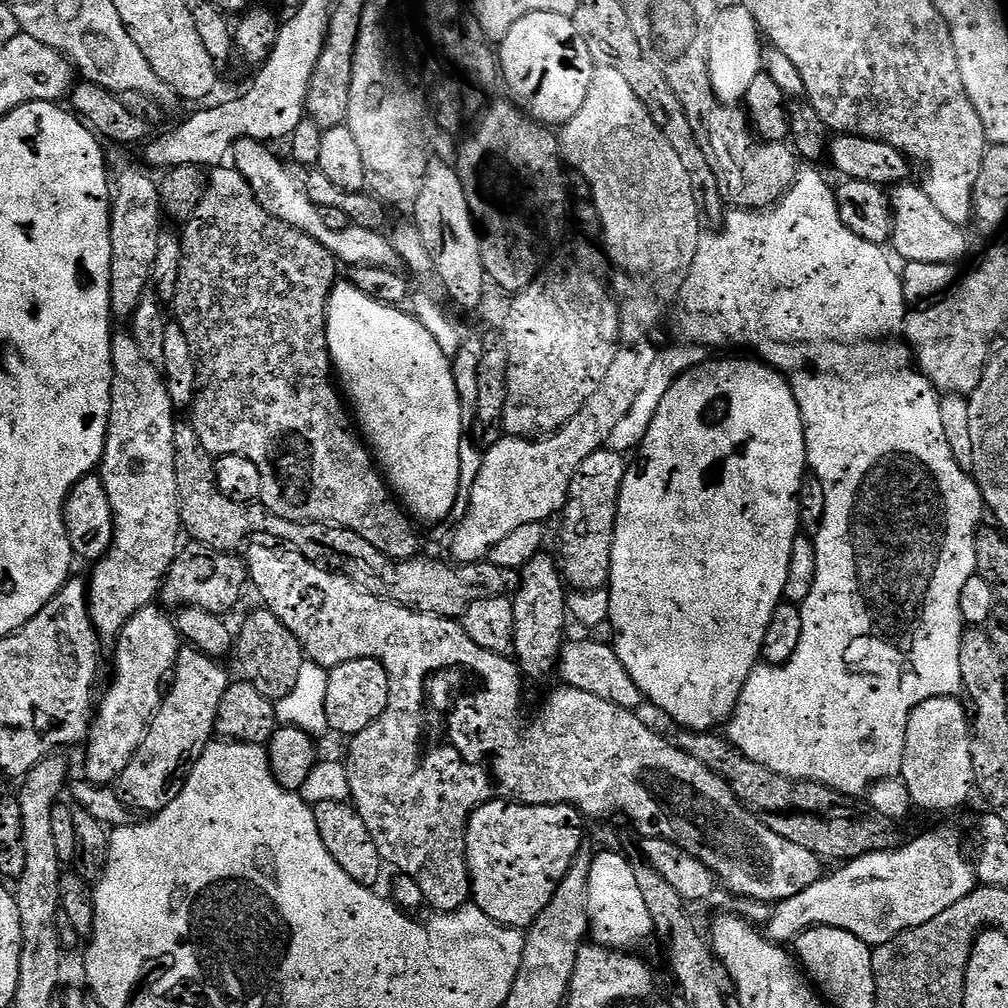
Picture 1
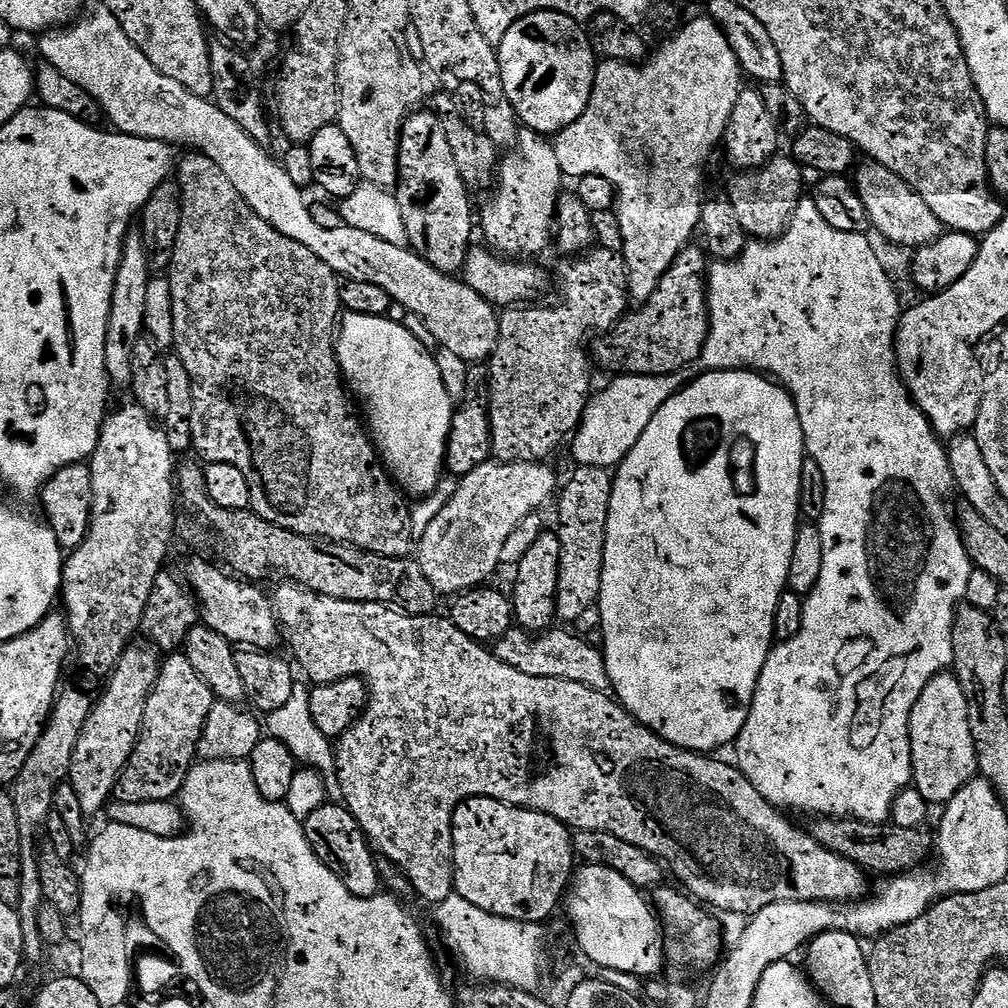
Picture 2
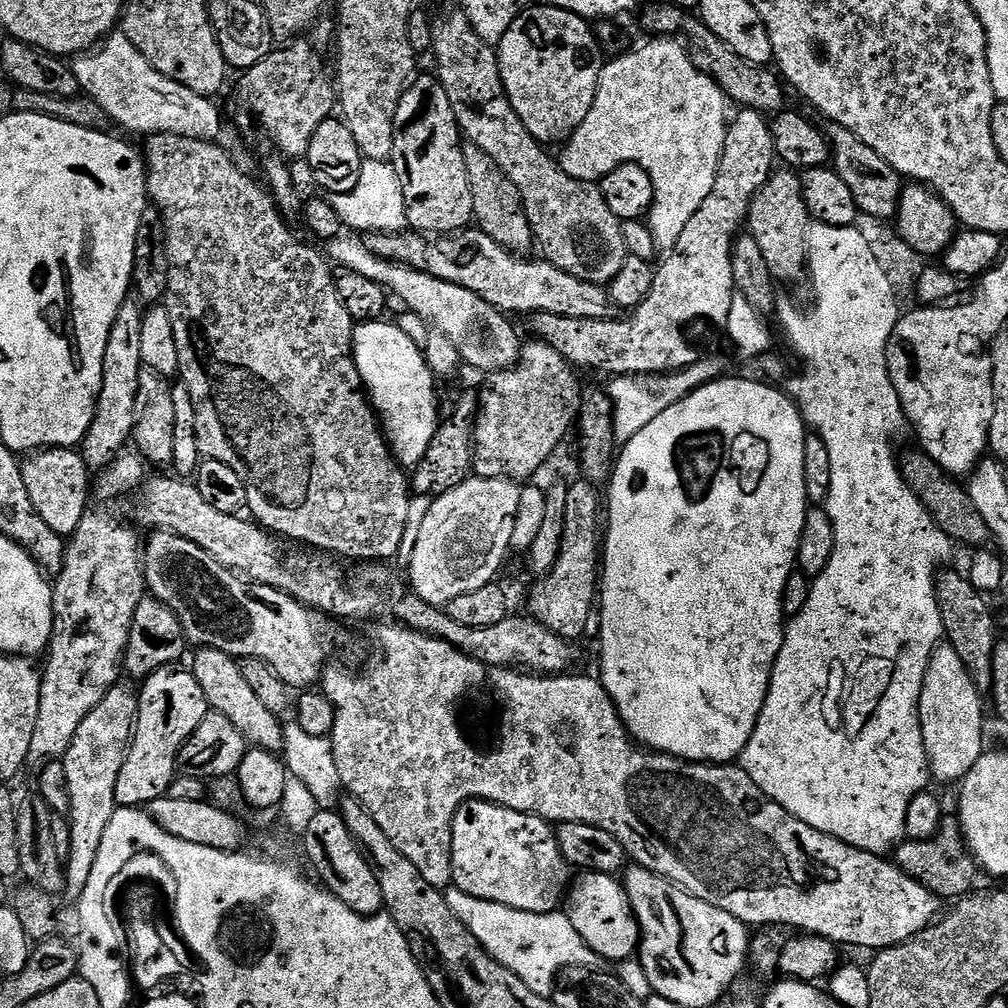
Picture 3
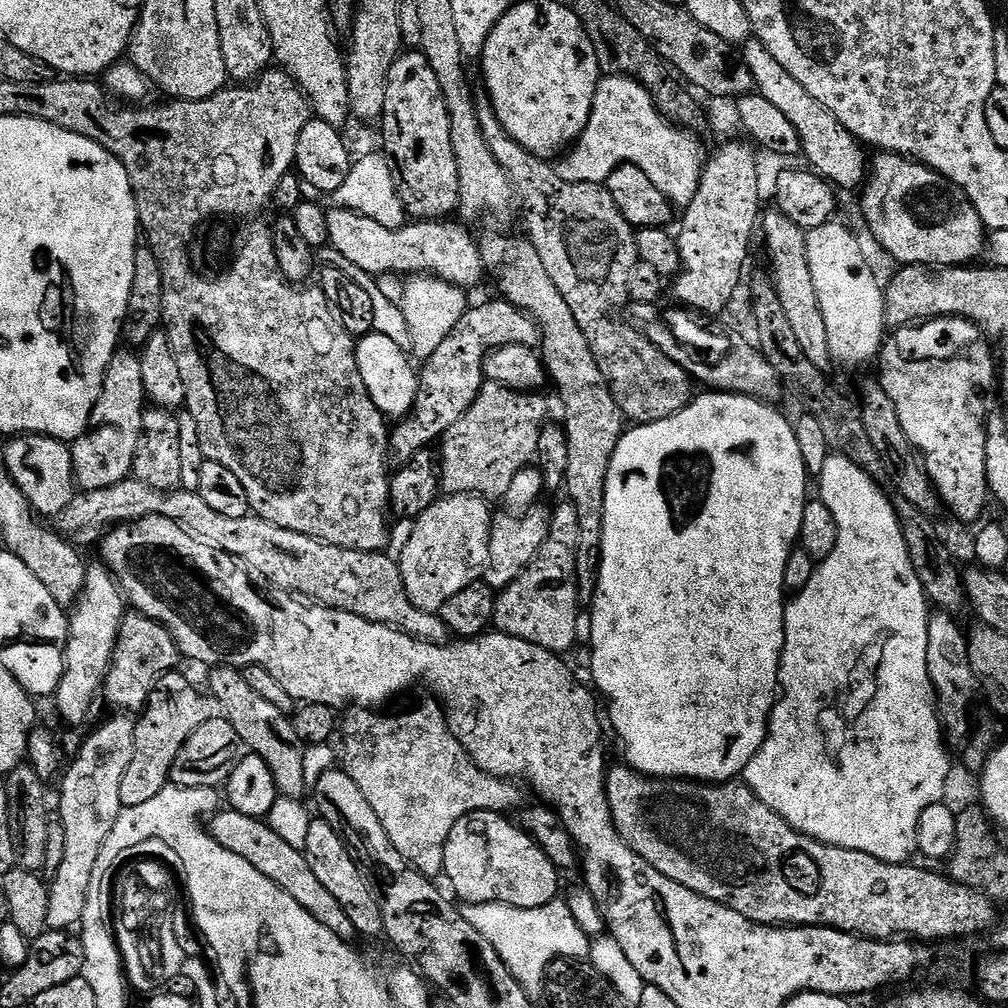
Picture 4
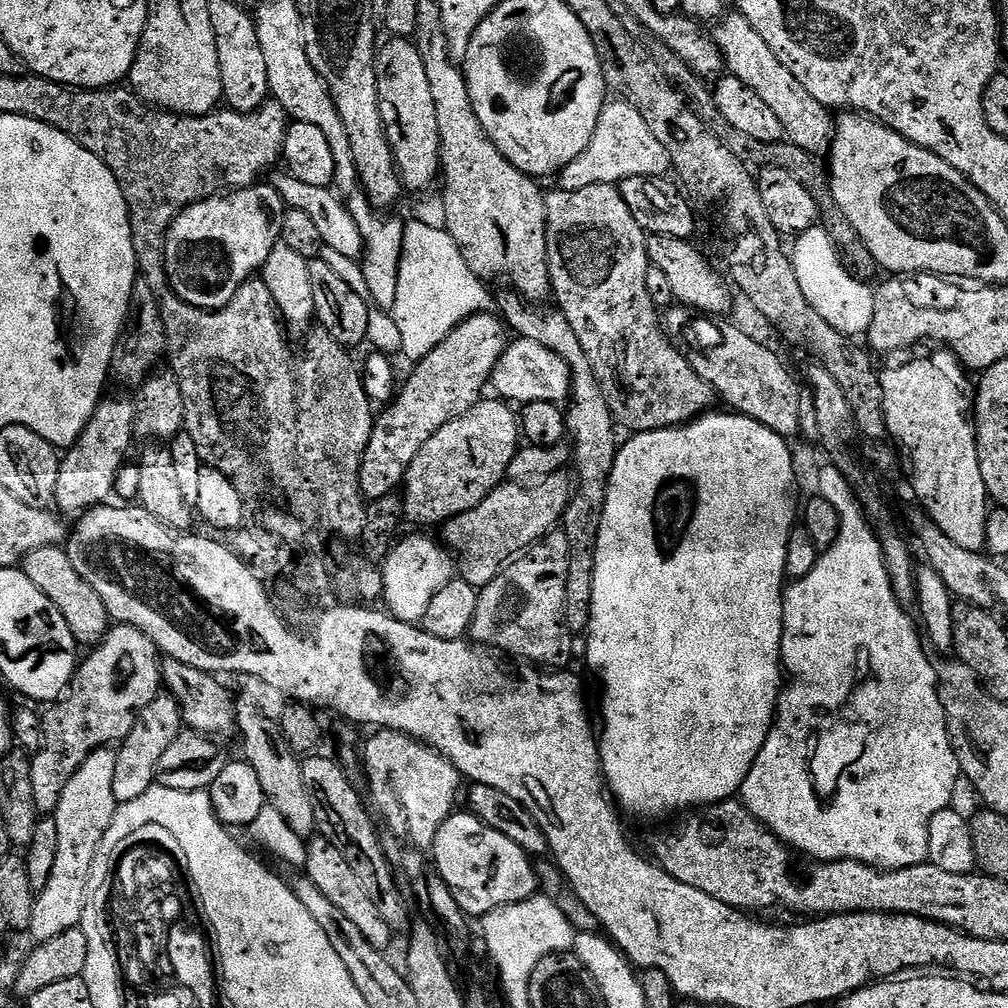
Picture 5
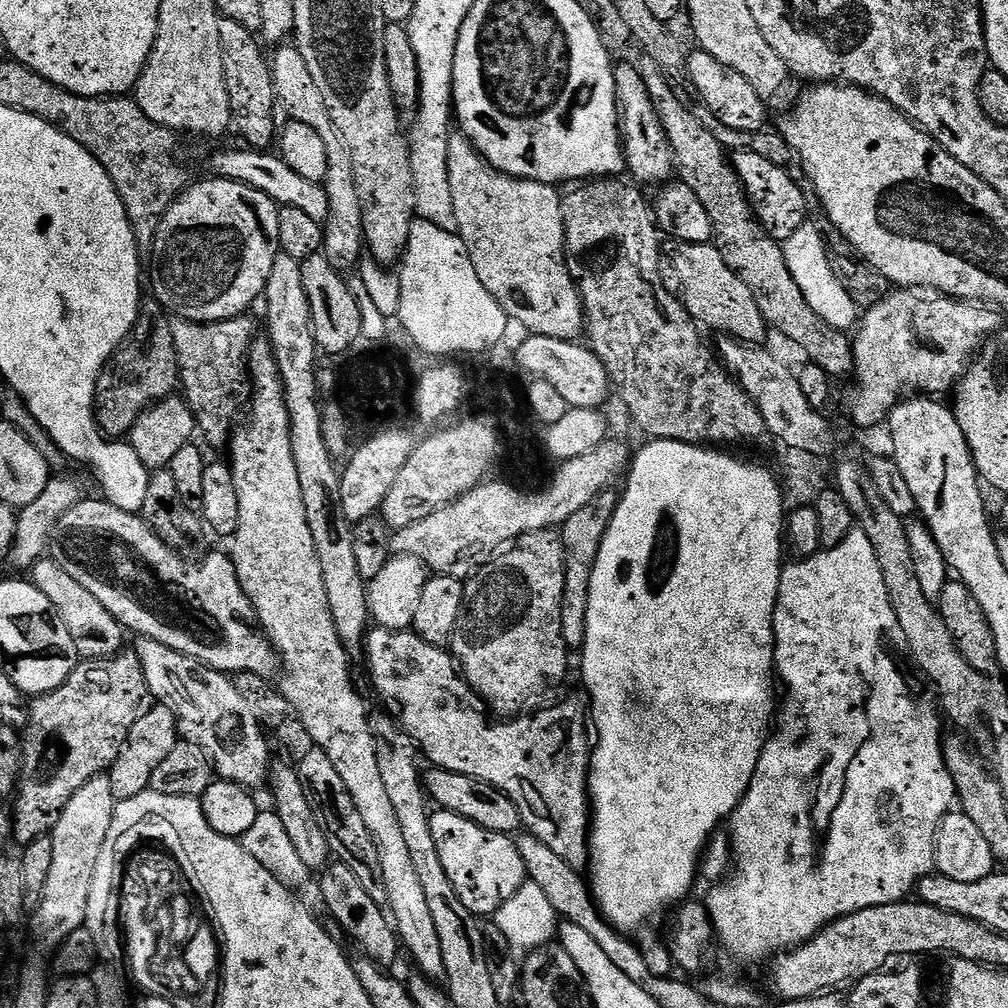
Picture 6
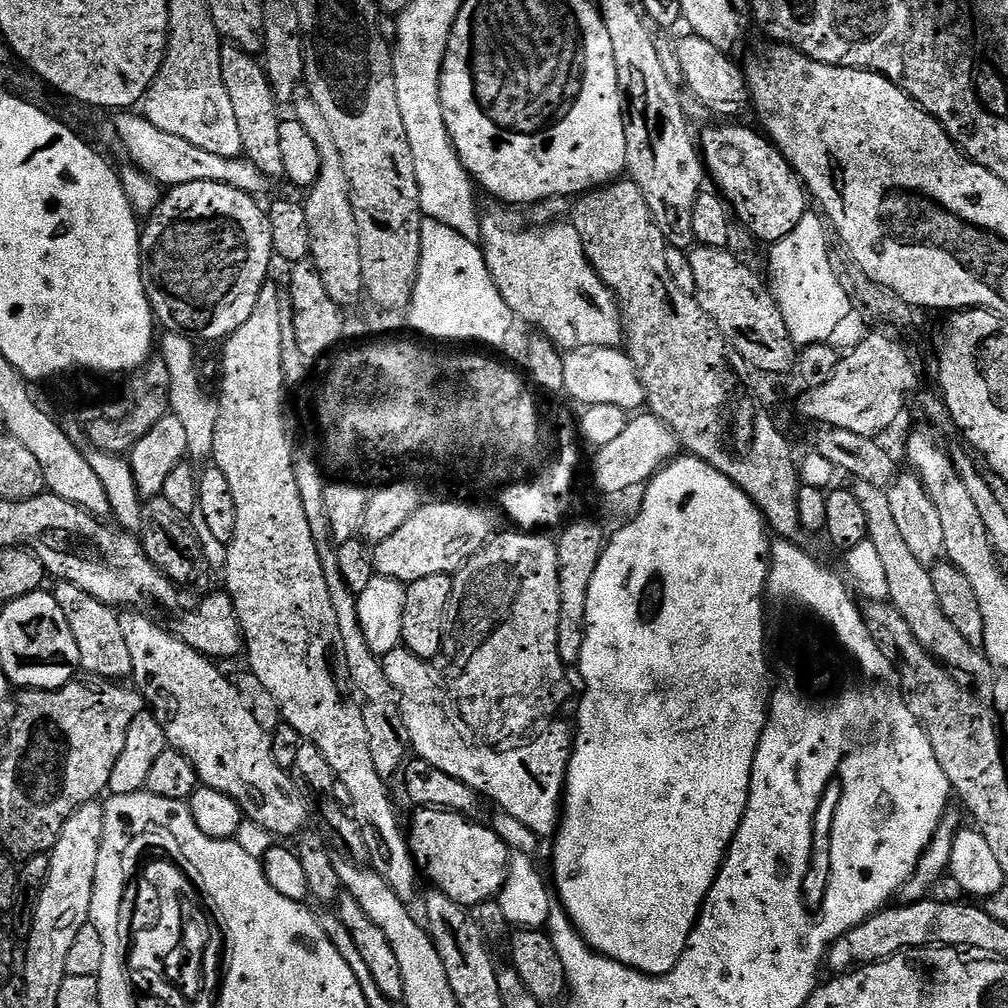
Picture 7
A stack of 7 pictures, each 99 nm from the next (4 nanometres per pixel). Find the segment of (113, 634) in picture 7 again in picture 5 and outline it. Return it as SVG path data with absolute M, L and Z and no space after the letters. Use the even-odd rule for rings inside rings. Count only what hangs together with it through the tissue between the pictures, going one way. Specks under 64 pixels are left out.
M63 547L34 550L24 557L22 570L26 578L30 578L30 582L34 582L38 590L42 590L42 594L46 594L46 598L50 598L60 607L60 613L66 618L66 626L70 626L70 634L74 634L77 645L99 645L110 627L108 611L94 586L90 586L90 582L86 582L86 578L82 578L78 570L74 570L74 562L70 562Z

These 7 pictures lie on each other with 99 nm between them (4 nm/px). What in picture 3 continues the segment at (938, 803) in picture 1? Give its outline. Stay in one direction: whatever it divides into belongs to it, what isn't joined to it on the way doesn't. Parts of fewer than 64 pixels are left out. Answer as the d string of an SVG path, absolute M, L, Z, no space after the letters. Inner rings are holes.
M941 642L936 645L928 663L920 695L920 725L928 754L930 776L933 781L941 780L944 784L954 783L953 785L963 781L964 776L970 774L970 770L976 765L978 758L986 751L986 745L984 745L984 700L980 697L980 688L976 685L976 680L977 677L968 669L966 662L962 662L962 658L958 656L958 650L954 650L952 644Z

